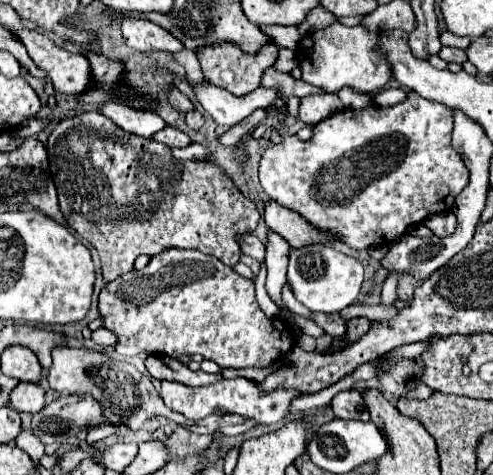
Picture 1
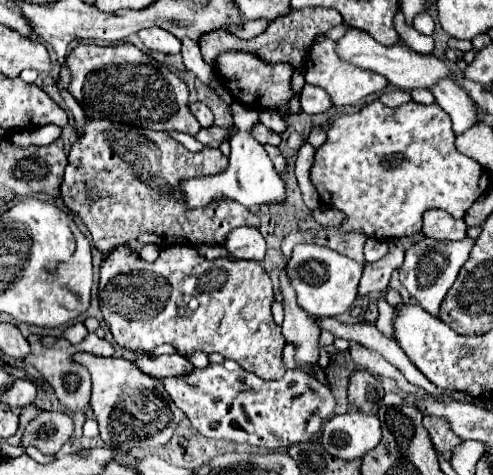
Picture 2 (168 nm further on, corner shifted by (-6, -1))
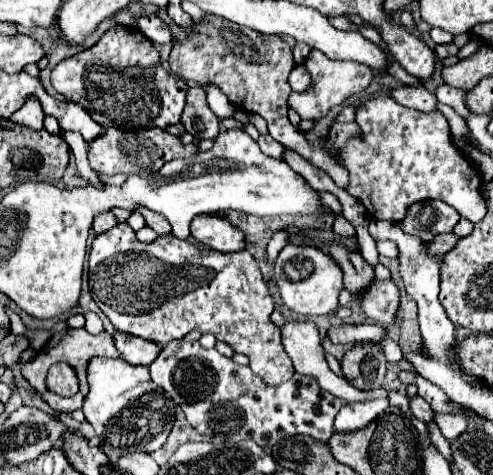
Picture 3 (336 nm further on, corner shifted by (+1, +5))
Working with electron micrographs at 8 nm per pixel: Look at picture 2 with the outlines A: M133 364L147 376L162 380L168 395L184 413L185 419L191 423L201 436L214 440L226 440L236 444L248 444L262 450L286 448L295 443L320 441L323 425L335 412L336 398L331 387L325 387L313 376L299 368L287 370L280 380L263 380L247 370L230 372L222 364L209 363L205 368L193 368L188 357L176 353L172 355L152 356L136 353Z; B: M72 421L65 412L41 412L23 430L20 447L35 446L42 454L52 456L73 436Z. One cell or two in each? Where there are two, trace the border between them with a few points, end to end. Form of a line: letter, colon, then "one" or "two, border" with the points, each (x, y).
A: two, border (193, 369), (179, 375), (170, 375), (161, 379)
B: one

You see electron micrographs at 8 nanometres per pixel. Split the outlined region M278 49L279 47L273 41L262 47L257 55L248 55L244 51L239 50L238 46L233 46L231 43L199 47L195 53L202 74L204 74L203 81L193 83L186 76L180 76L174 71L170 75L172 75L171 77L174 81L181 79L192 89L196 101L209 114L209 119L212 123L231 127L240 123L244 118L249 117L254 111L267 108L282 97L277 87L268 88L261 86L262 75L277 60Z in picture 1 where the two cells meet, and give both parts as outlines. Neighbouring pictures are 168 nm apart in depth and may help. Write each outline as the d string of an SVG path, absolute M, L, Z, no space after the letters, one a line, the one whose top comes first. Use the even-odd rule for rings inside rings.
M273 41L262 47L257 55L248 55L244 51L239 50L238 46L233 46L231 43L222 43L217 46L199 47L195 52L197 55L204 80L208 80L217 87L227 89L230 93L237 96L249 95L255 89L261 87L262 75L264 72L273 66L277 60L279 47Z
M170 73L172 79L181 79L192 89L196 101L200 103L203 109L209 114L212 123L231 127L237 125L244 118L249 117L258 109L267 108L274 101L282 97L277 87L258 87L249 95L237 96L227 89L217 87L208 80L198 83L189 81L186 76L180 76L178 73Z

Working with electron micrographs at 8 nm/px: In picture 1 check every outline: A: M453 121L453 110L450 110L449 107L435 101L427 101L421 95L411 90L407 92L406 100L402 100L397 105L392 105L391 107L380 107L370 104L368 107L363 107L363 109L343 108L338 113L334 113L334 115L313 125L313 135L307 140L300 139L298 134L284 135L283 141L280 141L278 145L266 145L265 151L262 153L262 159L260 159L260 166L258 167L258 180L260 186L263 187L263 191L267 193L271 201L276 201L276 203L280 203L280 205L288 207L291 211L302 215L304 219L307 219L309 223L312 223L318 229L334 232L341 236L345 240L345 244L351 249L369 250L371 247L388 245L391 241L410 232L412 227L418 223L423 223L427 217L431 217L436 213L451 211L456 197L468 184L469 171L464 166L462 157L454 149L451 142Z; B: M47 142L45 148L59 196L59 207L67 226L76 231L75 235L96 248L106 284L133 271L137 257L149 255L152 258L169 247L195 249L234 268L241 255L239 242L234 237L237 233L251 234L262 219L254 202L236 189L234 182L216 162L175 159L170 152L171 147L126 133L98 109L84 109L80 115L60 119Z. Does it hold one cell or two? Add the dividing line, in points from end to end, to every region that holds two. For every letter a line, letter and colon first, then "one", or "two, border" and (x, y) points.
A: one
B: one

